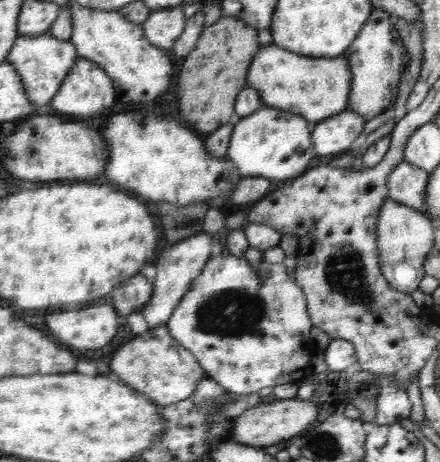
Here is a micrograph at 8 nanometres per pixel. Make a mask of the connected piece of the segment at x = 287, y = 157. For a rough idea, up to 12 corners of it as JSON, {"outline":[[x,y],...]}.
{"outline":[[262,106],[236,119],[225,158],[286,184],[316,156],[315,122]]}

